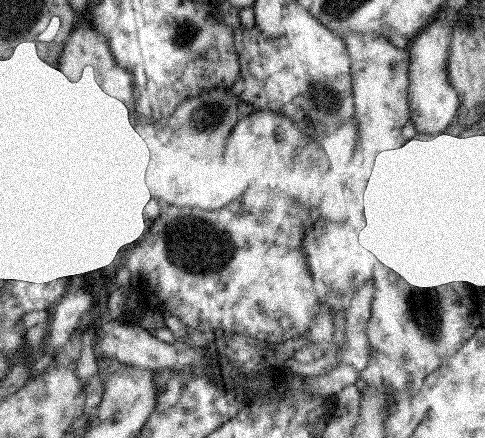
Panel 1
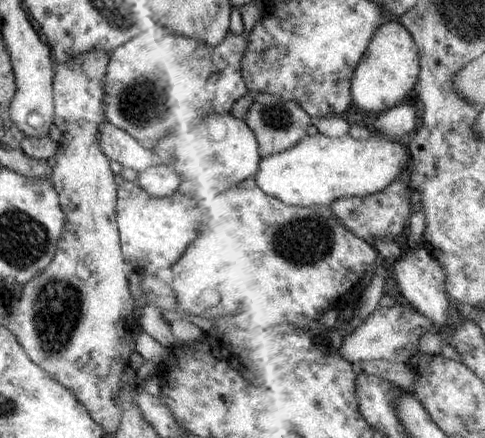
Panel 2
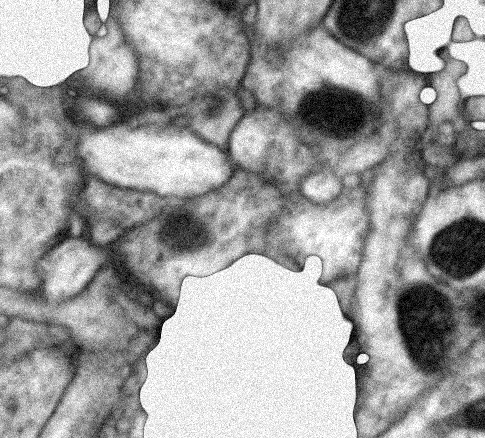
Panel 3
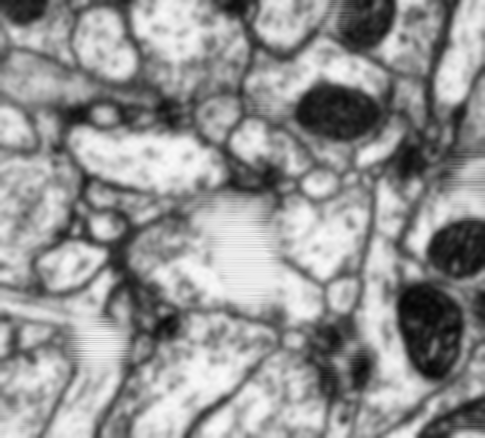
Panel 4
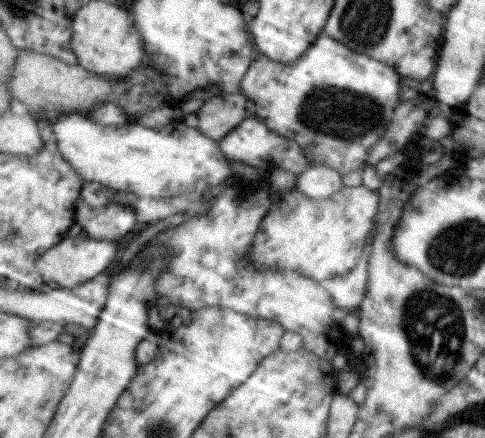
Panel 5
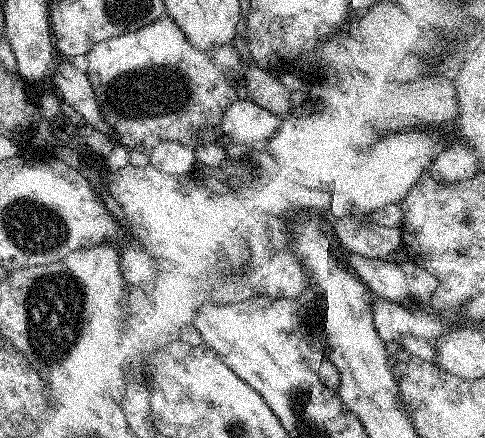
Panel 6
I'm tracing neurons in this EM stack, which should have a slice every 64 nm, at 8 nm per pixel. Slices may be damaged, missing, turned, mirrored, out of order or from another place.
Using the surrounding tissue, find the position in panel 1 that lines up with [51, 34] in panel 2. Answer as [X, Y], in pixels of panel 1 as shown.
[413, 28]

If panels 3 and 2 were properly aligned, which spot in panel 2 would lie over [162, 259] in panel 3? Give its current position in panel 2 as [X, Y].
[326, 268]

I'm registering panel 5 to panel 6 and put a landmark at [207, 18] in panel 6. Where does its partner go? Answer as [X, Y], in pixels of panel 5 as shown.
[284, 40]

